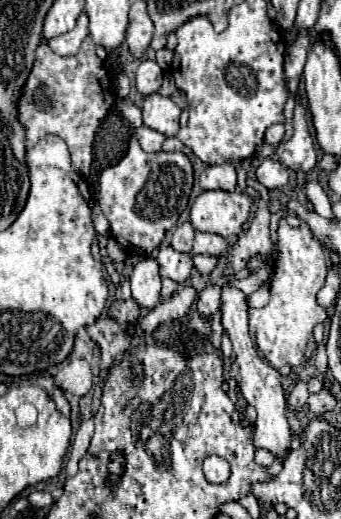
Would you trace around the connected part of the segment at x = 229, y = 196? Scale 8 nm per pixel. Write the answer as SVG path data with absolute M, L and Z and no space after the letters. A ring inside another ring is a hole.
M207 190L191 206L191 224L199 232L213 232L223 238L237 236L249 220L251 198L243 192Z

